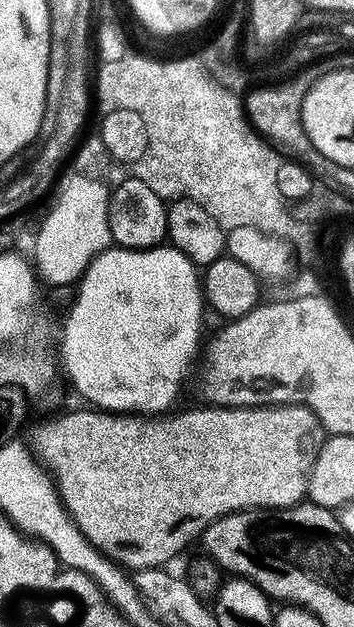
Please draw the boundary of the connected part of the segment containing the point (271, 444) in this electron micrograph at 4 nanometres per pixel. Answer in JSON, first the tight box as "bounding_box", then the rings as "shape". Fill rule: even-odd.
{"bounding_box":[28,405,324,572],"shape":[[[199,405],[199,410],[182,410],[179,414],[165,416],[139,416],[132,414],[112,414],[97,408],[82,408],[71,414],[62,414],[51,422],[40,422],[30,430],[28,445],[34,457],[54,479],[58,495],[64,508],[72,516],[76,528],[97,548],[105,558],[117,563],[130,572],[156,570],[165,567],[190,541],[202,535],[217,518],[243,508],[281,508],[297,506],[307,497],[306,479],[320,452],[324,441],[324,431],[320,420],[307,406],[212,406]]]}

